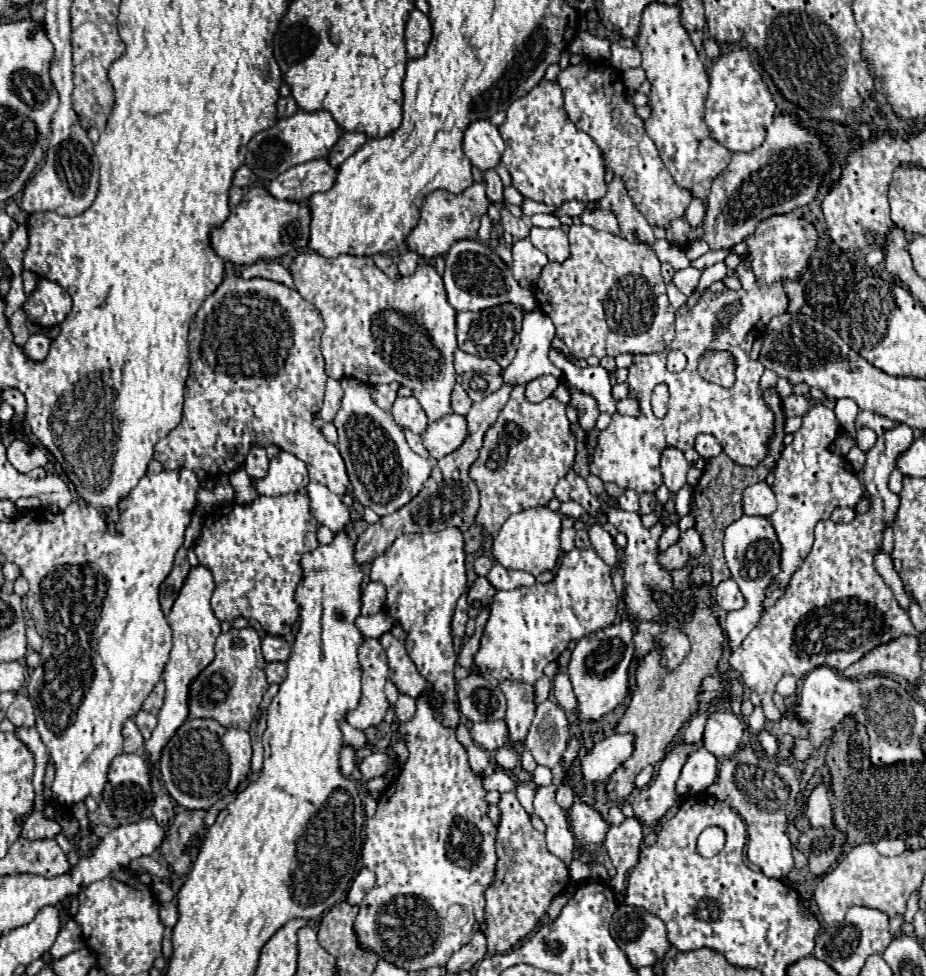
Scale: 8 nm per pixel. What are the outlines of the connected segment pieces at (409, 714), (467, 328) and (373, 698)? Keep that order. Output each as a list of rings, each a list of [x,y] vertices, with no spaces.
[[[400,695],[398,703],[396,703],[396,717],[402,723],[406,723],[406,721],[410,721],[414,717],[414,713],[416,713],[416,701],[412,697],[408,697],[408,695]]]
[[[498,305],[478,313],[472,313],[472,311],[458,313],[456,315],[458,347],[464,349],[466,353],[494,359],[502,369],[506,369],[512,363],[512,357],[516,355],[516,349],[518,349],[520,321],[522,321],[522,309],[514,305]]]
[[[366,639],[360,647],[362,667],[362,697],[358,709],[348,713],[346,721],[356,729],[380,725],[388,711],[384,685],[388,681],[388,661],[378,639]]]

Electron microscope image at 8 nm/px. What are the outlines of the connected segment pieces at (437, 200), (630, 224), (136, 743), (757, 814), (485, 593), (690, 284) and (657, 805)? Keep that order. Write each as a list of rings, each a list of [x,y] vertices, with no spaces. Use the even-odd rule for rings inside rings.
[[[484,181],[470,185],[460,195],[452,195],[448,191],[430,193],[426,197],[424,205],[422,205],[420,223],[408,235],[408,247],[412,251],[416,251],[424,259],[432,259],[432,257],[444,255],[454,241],[458,241],[458,239],[474,239],[478,235],[480,217],[486,213],[488,205],[490,205],[490,201],[486,199]]]
[[[614,177],[608,185],[608,193],[604,195],[604,199],[600,199],[596,203],[598,209],[610,209],[614,211],[614,215],[618,217],[620,223],[620,233],[624,239],[628,241],[642,241],[652,245],[654,243],[654,233],[650,223],[646,221],[646,217],[636,209],[634,201],[628,195],[626,183],[620,177]]]
[[[128,719],[124,723],[124,729],[122,729],[122,735],[124,735],[124,753],[136,753],[142,749],[142,733],[138,731],[138,727],[134,725],[132,719]]]
[[[742,747],[738,753],[720,763],[718,779],[708,787],[708,793],[728,803],[744,817],[748,831],[748,861],[760,865],[762,873],[768,877],[786,879],[792,871],[792,845],[786,835],[786,821],[794,811],[796,797],[800,793],[798,771],[788,763],[768,759],[764,751]]]
[[[478,577],[468,591],[468,615],[474,619],[486,605],[490,605],[496,589],[488,585],[486,577]]]
[[[686,267],[686,269],[680,269],[674,273],[672,277],[672,283],[684,293],[684,295],[692,295],[694,287],[698,285],[698,279],[700,279],[700,271],[696,267]]]
[[[676,743],[670,751],[670,755],[664,757],[664,761],[660,763],[660,769],[658,769],[658,775],[656,779],[652,781],[652,785],[648,785],[648,789],[644,791],[638,791],[636,797],[632,799],[632,805],[634,815],[650,825],[650,823],[656,823],[674,803],[676,803],[676,791],[674,791],[674,785],[676,785],[676,779],[680,775],[680,769],[686,761],[686,757],[698,749],[696,745],[686,745],[686,743]]]

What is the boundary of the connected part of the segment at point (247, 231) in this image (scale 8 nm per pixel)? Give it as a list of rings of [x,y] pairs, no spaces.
[[[252,187],[240,205],[230,211],[230,217],[212,231],[210,241],[214,251],[230,263],[250,265],[260,259],[274,259],[286,253],[298,253],[308,247],[310,241],[310,205],[308,201],[282,201],[268,193],[266,187]]]

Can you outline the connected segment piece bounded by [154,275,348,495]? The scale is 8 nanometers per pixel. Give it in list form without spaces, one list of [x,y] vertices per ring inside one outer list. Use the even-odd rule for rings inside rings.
[[[226,275],[190,323],[190,377],[184,393],[184,415],[180,425],[156,443],[154,459],[158,459],[164,469],[188,467],[206,481],[240,469],[252,445],[266,447],[272,443],[304,461],[310,481],[326,485],[336,495],[344,495],[348,475],[340,451],[312,425],[314,415],[322,407],[324,383],[328,379],[320,353],[322,329],[324,323],[318,309],[304,301],[296,289],[268,279]]]

